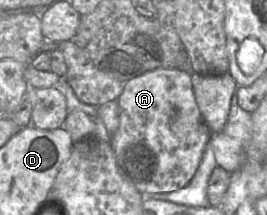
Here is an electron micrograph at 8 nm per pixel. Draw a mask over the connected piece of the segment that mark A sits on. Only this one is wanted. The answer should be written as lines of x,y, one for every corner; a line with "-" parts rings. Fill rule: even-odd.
157,68
148,71
124,83
123,92
117,99
120,110
119,126
114,135
111,137
111,146
115,153
117,164
120,170
135,185
142,195
155,195
159,193
173,192
186,186
194,176
202,159
204,150
210,141
212,132
204,121
204,118
196,102
192,86
191,73
192,72
189,71
172,68

